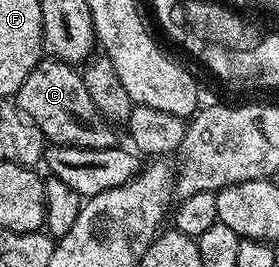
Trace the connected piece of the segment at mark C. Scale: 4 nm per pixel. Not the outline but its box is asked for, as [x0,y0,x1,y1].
[17,58,116,148]

